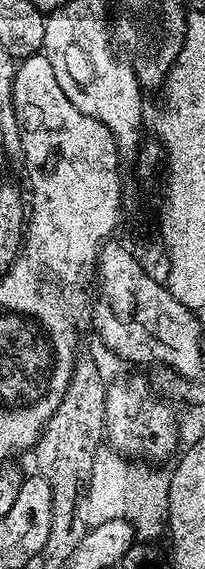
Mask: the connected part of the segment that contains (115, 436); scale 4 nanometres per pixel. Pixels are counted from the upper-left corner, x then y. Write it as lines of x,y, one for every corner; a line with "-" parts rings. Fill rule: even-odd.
144,376
133,377
129,380
123,377
107,385
105,419
103,420
104,436
116,452
127,457
142,457
143,455
144,460
154,461
153,459
165,458
176,447
177,423
172,409
167,405
169,403
154,396
147,397
145,391
147,392
147,381

